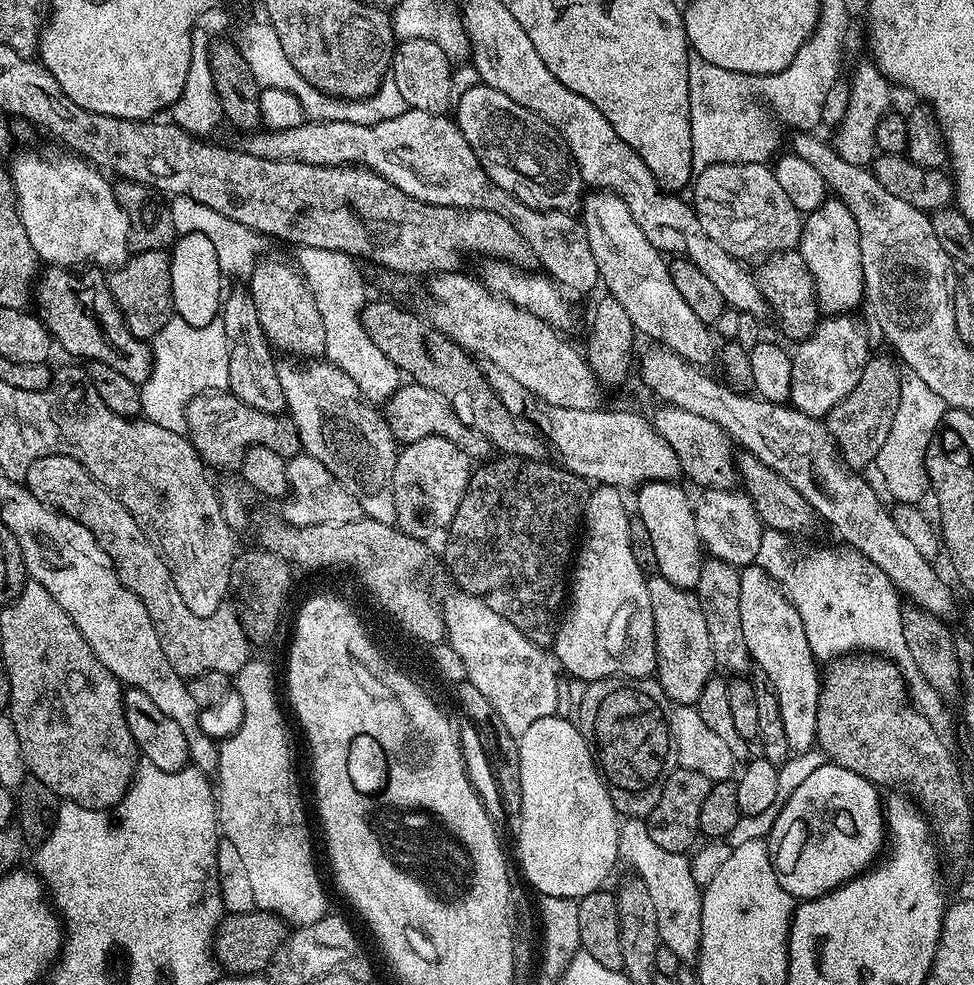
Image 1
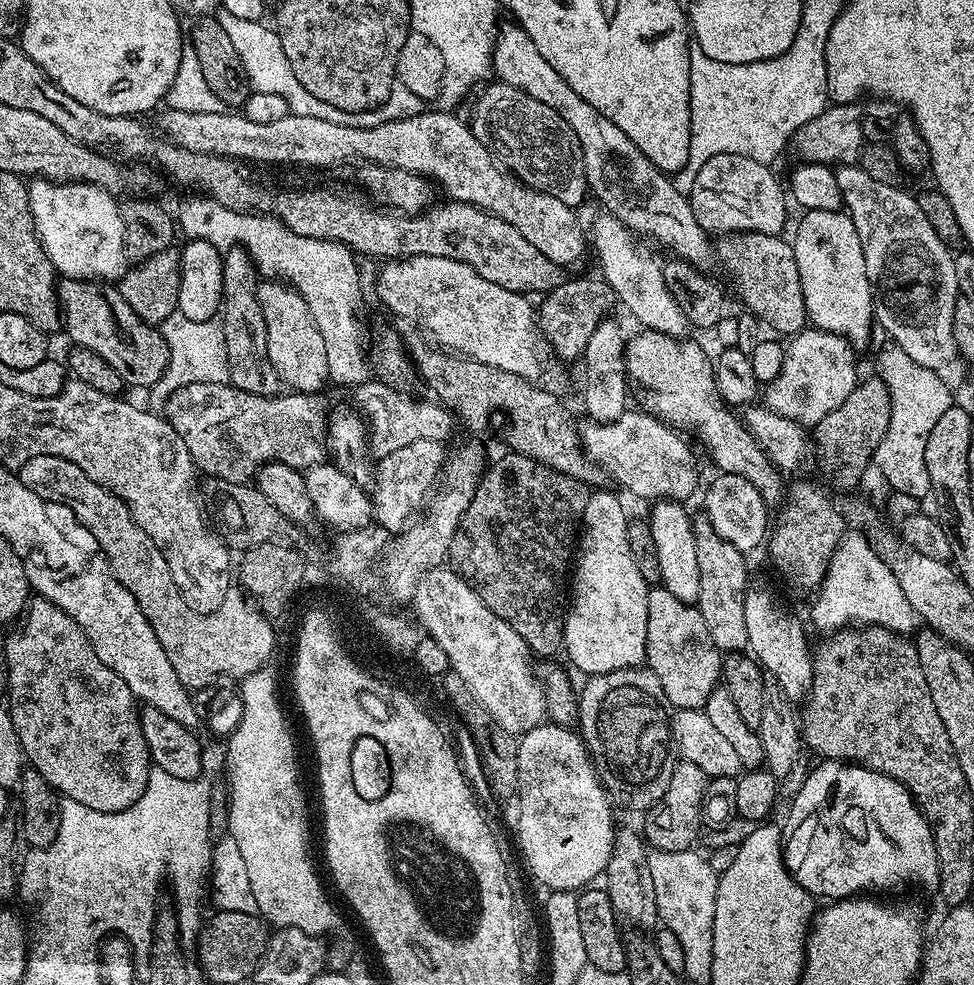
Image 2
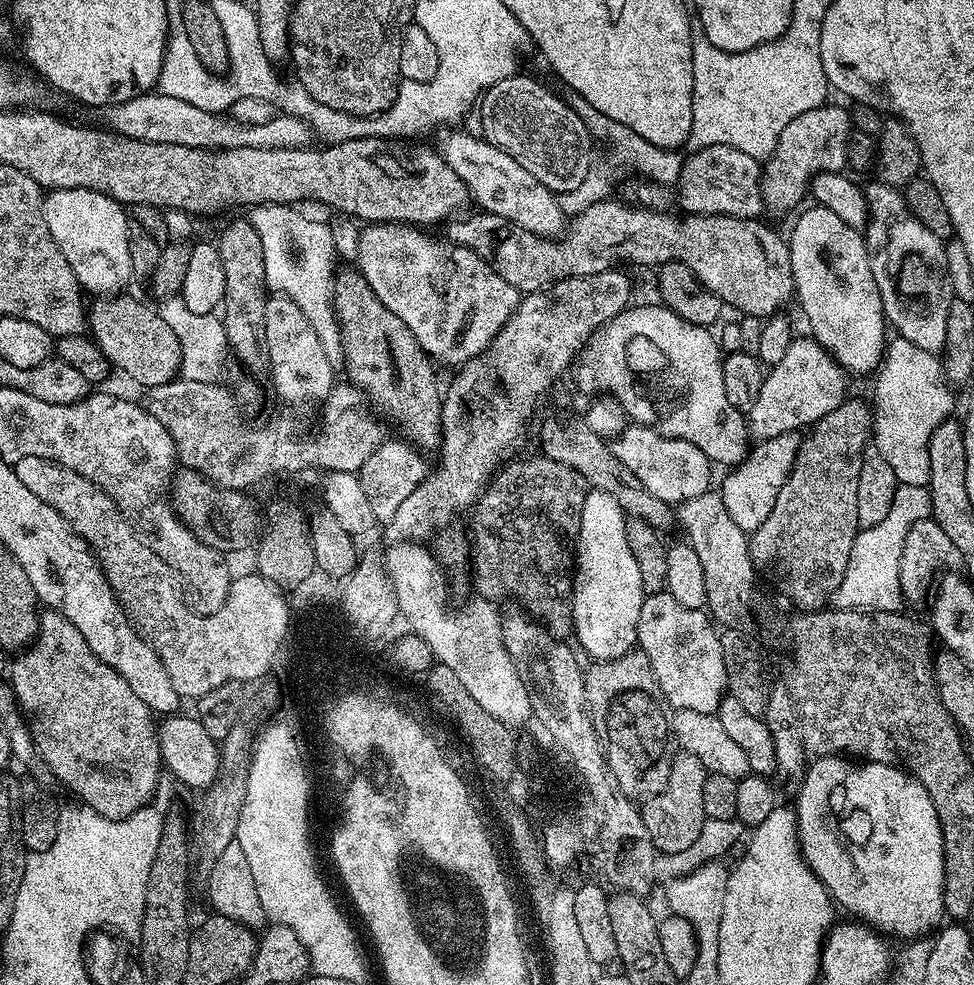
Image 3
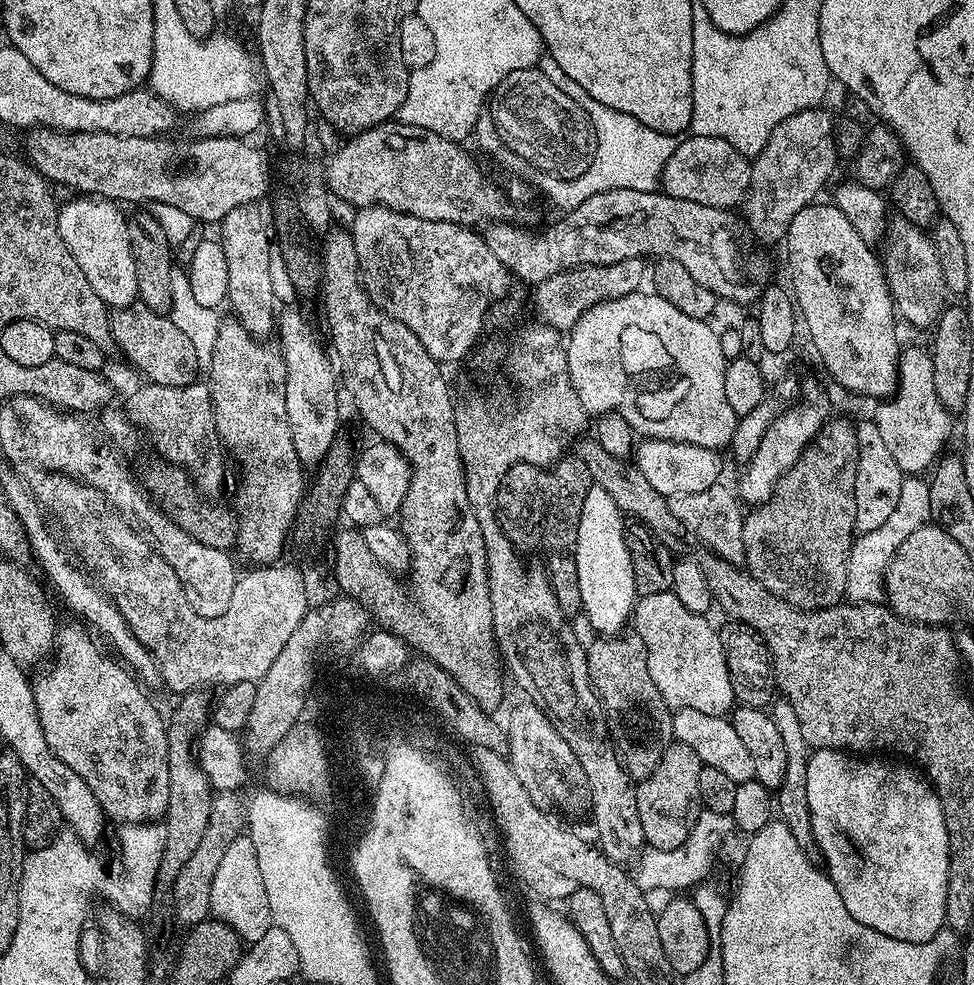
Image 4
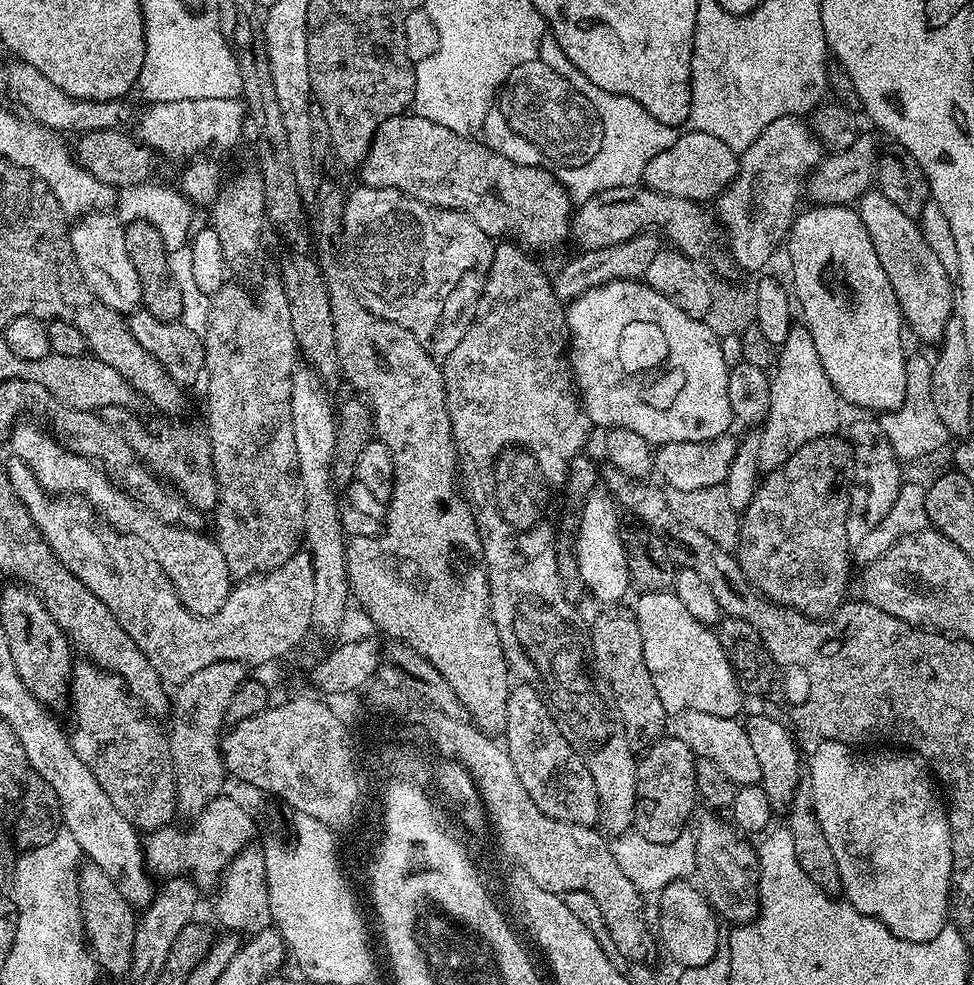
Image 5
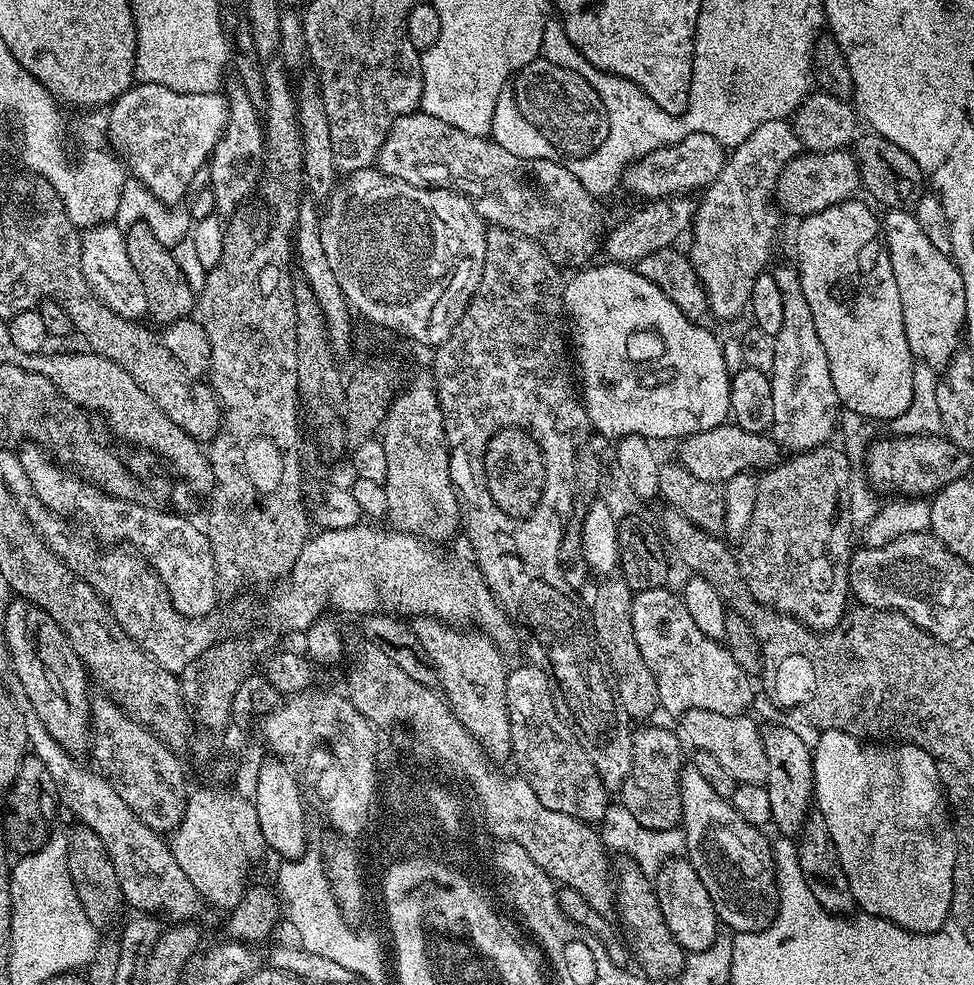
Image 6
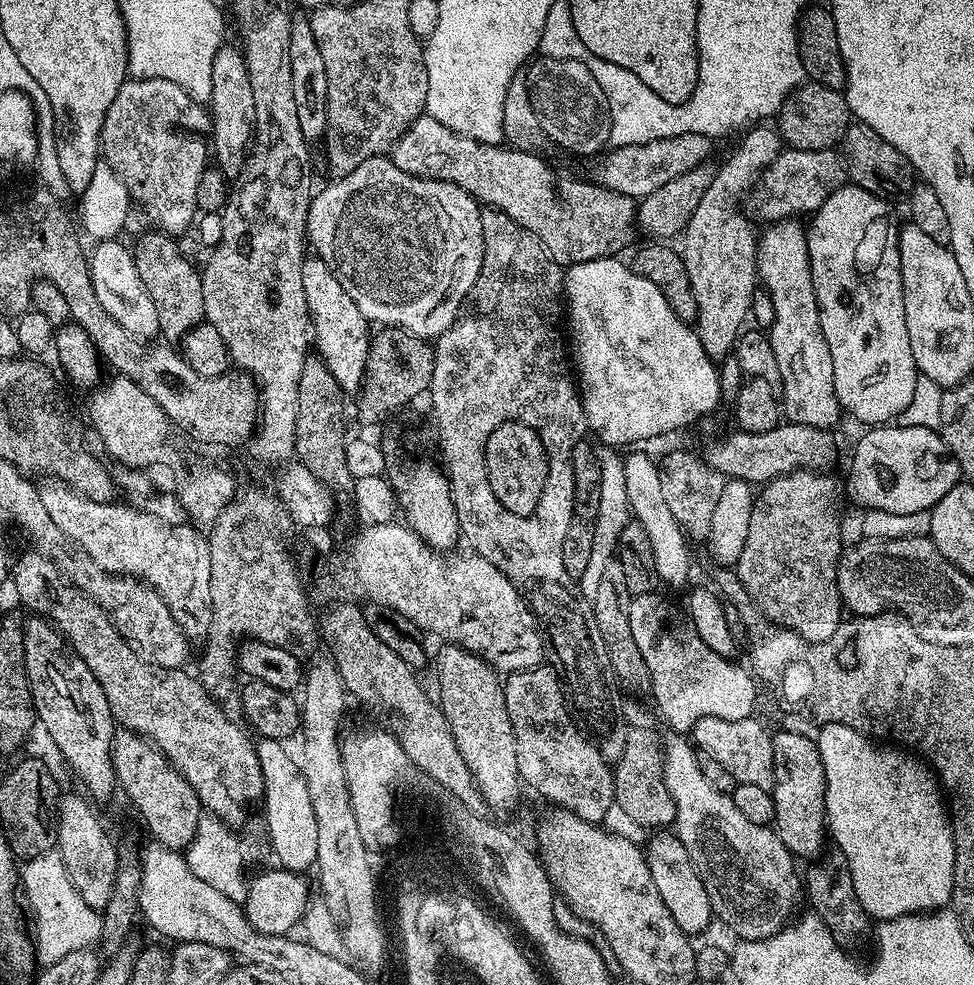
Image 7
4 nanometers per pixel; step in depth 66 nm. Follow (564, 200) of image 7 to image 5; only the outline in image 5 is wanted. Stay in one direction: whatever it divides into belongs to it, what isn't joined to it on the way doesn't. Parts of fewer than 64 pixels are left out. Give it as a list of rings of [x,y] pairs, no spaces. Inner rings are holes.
[[[405,114],[382,122],[358,172],[364,179],[361,181],[369,188],[397,188],[423,204],[466,212],[486,235],[493,238],[515,238],[529,249],[556,248],[564,239],[569,239],[572,230],[574,201],[556,172],[547,172],[535,163],[519,165],[510,162],[479,139],[454,134],[454,130],[438,126],[438,122],[430,122],[430,118]]]

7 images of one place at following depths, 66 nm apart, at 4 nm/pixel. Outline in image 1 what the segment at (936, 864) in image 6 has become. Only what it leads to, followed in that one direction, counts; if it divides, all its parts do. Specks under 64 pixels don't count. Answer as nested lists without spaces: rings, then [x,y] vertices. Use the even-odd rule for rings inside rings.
[[[827,762],[826,764],[818,767],[802,786],[798,786],[794,794],[791,795],[790,800],[786,802],[782,808],[781,814],[778,816],[777,821],[774,822],[772,832],[766,837],[768,846],[768,857],[772,860],[772,865],[776,871],[778,882],[782,886],[782,890],[786,890],[797,901],[803,902],[806,900],[817,900],[819,896],[825,896],[827,892],[833,892],[835,888],[846,883],[847,880],[852,880],[861,872],[873,867],[876,855],[880,852],[880,847],[884,844],[884,812],[880,809],[880,796],[877,785],[871,784],[866,778],[862,778],[858,774],[854,774],[850,770],[846,770],[842,766]]]

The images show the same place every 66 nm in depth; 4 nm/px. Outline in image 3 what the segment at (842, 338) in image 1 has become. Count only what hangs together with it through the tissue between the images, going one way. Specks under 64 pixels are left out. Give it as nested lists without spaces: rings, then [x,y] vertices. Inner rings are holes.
[[[793,339],[782,360],[767,369],[758,399],[746,410],[749,437],[759,442],[769,436],[794,432],[818,423],[823,416],[830,414],[830,410],[844,403],[844,379],[844,369],[817,340]]]

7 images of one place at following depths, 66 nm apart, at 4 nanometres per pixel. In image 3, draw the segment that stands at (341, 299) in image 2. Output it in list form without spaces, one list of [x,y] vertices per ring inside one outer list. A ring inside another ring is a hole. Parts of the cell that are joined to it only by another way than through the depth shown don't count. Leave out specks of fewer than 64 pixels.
[[[258,204],[247,213],[248,223],[258,230],[262,242],[262,262],[266,266],[266,286],[269,293],[292,299],[294,305],[306,314],[311,329],[318,334],[327,361],[339,369],[344,362],[342,334],[338,326],[332,299],[336,293],[336,236],[328,224],[320,220],[307,220],[296,213],[291,204]]]

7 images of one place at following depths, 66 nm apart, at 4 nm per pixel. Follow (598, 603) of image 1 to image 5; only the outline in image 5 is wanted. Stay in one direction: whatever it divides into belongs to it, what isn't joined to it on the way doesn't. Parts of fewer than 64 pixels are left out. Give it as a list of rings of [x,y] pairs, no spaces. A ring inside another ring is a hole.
[[[592,490],[587,499],[584,518],[578,523],[576,532],[576,568],[580,571],[580,580],[592,591],[592,596],[604,606],[616,606],[627,592],[630,592],[626,554],[622,546],[620,529],[622,521],[616,517],[618,505],[607,491]]]

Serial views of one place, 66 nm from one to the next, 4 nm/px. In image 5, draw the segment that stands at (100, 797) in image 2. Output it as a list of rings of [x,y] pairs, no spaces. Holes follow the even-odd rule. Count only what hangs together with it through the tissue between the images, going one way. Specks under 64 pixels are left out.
[[[80,663],[73,667],[70,685],[70,708],[76,711],[77,724],[70,732],[74,754],[90,766],[90,774],[98,778],[98,786],[106,790],[126,822],[148,834],[169,827],[178,813],[176,771],[165,729],[147,720],[152,718],[141,711],[122,678],[94,663]]]

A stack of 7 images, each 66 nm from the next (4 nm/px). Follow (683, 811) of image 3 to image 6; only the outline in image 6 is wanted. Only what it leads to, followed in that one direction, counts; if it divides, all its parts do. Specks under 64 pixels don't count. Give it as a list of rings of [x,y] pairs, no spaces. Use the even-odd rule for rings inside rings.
[[[648,726],[637,727],[632,733],[632,769],[622,789],[622,803],[644,828],[650,831],[670,830],[682,821],[680,773],[686,767],[686,749],[671,727],[644,727]]]

